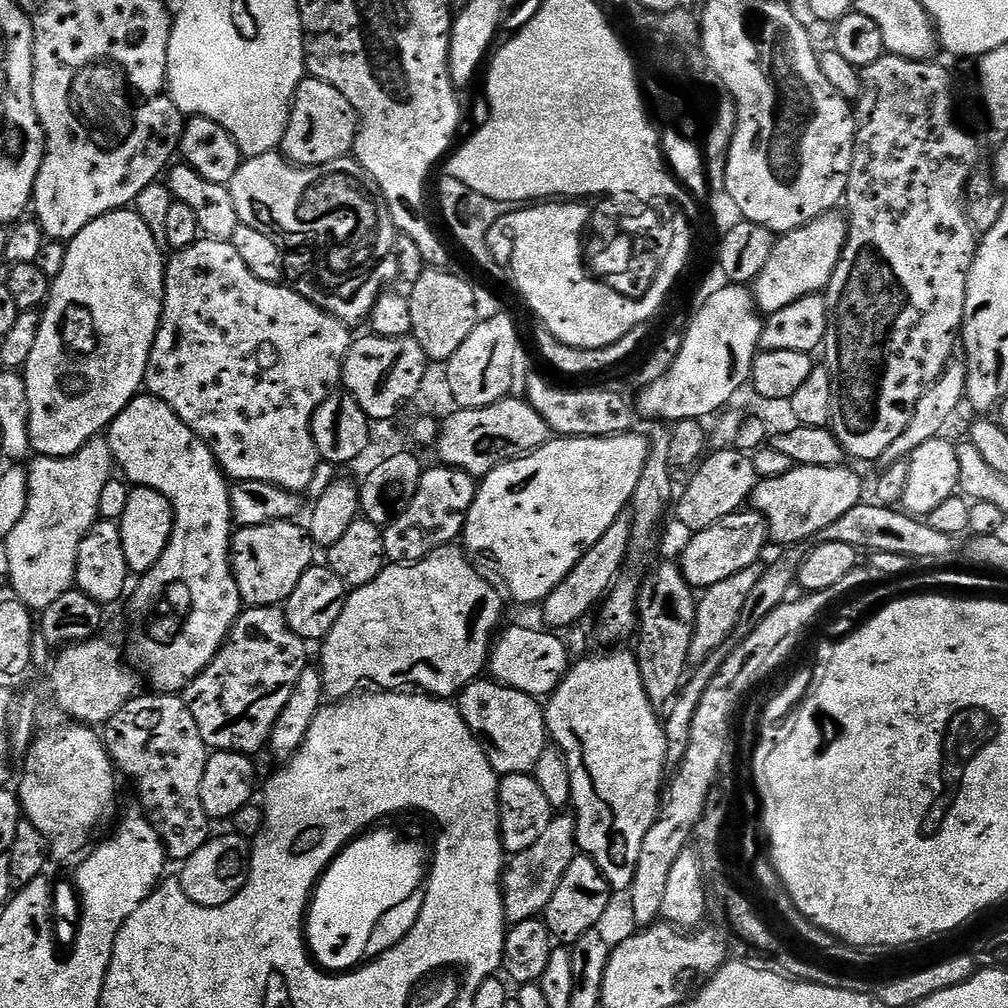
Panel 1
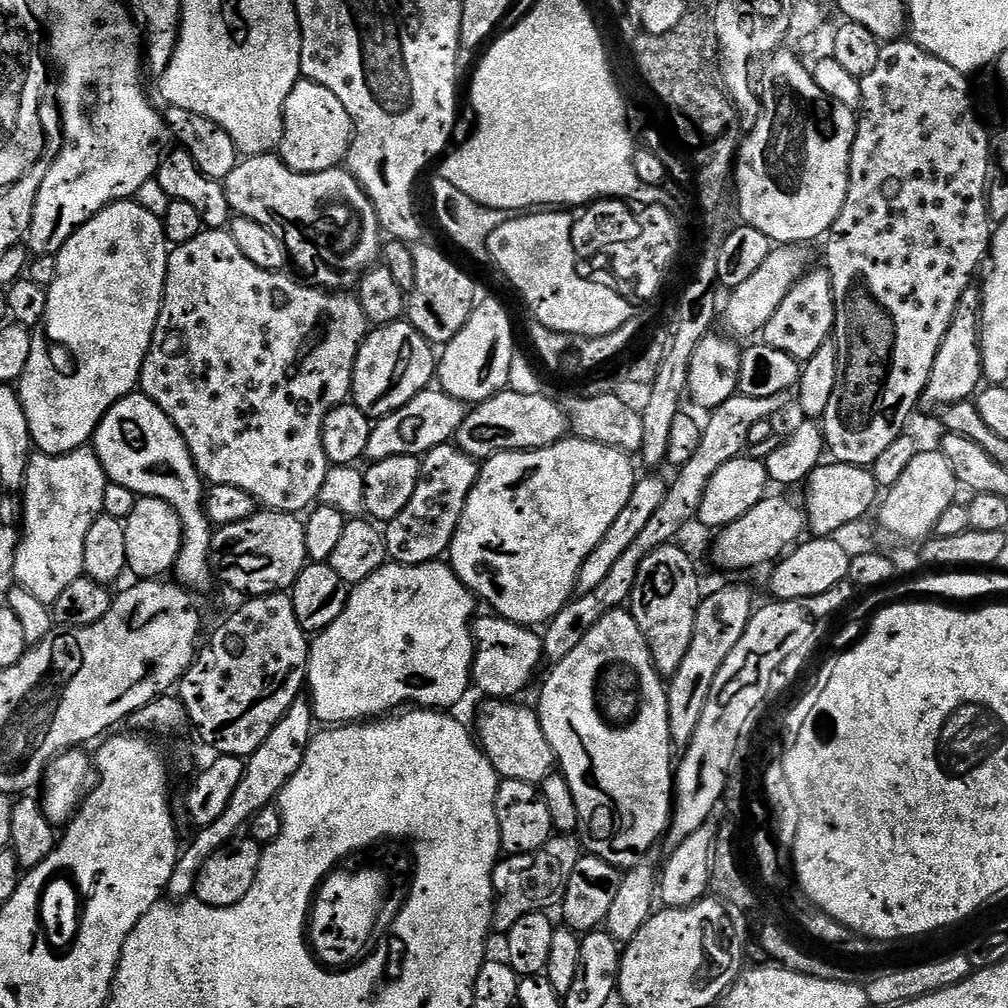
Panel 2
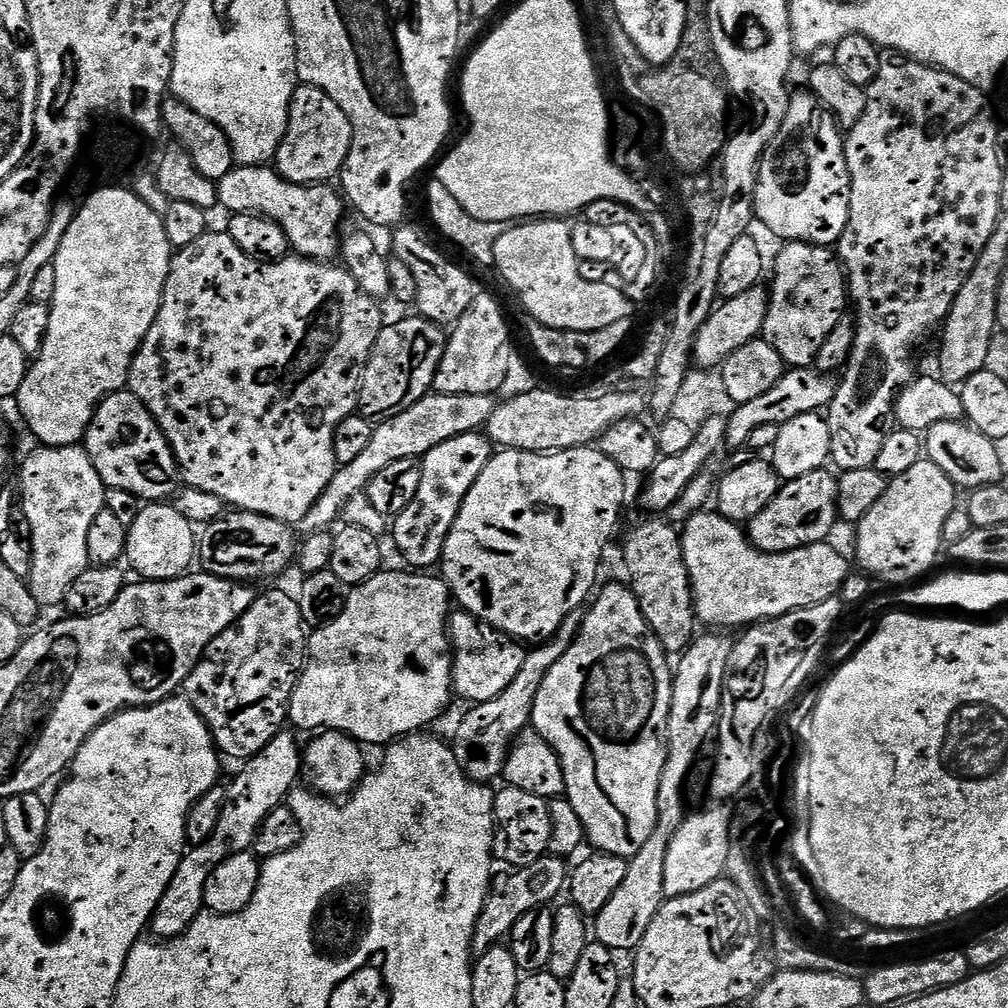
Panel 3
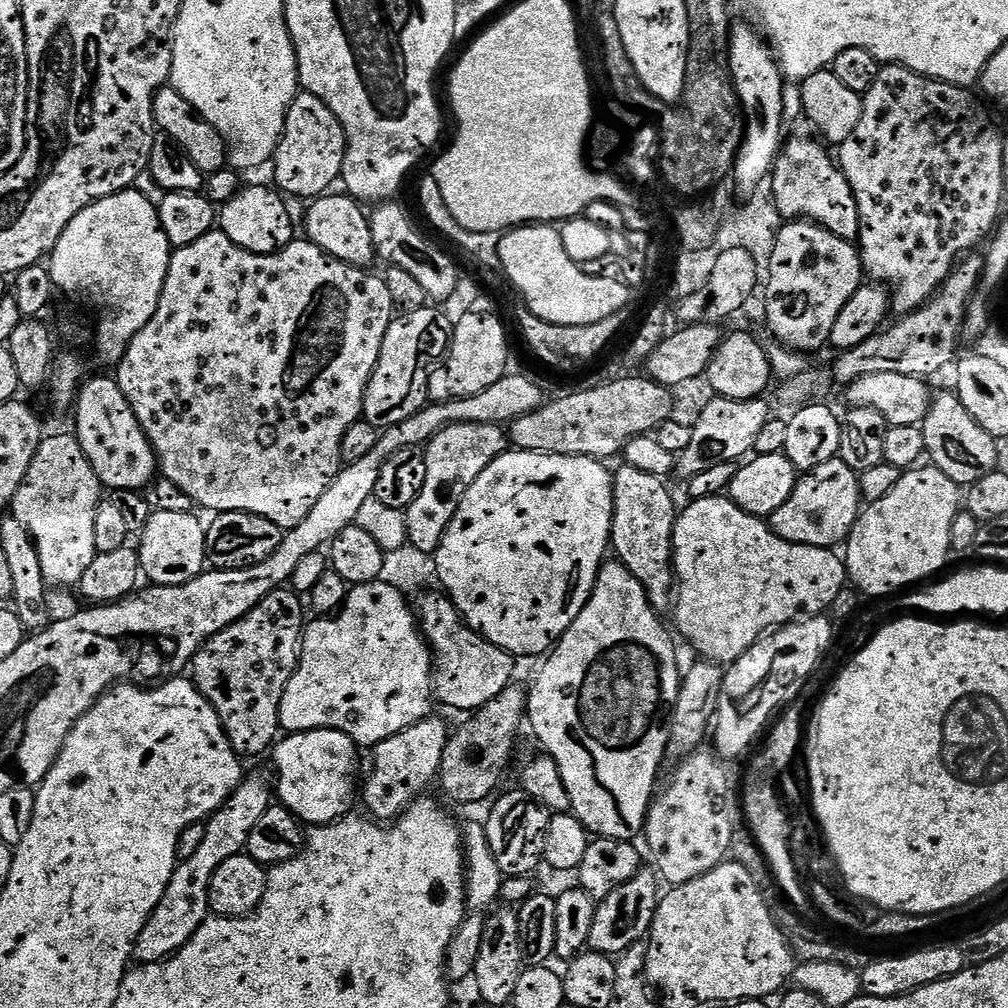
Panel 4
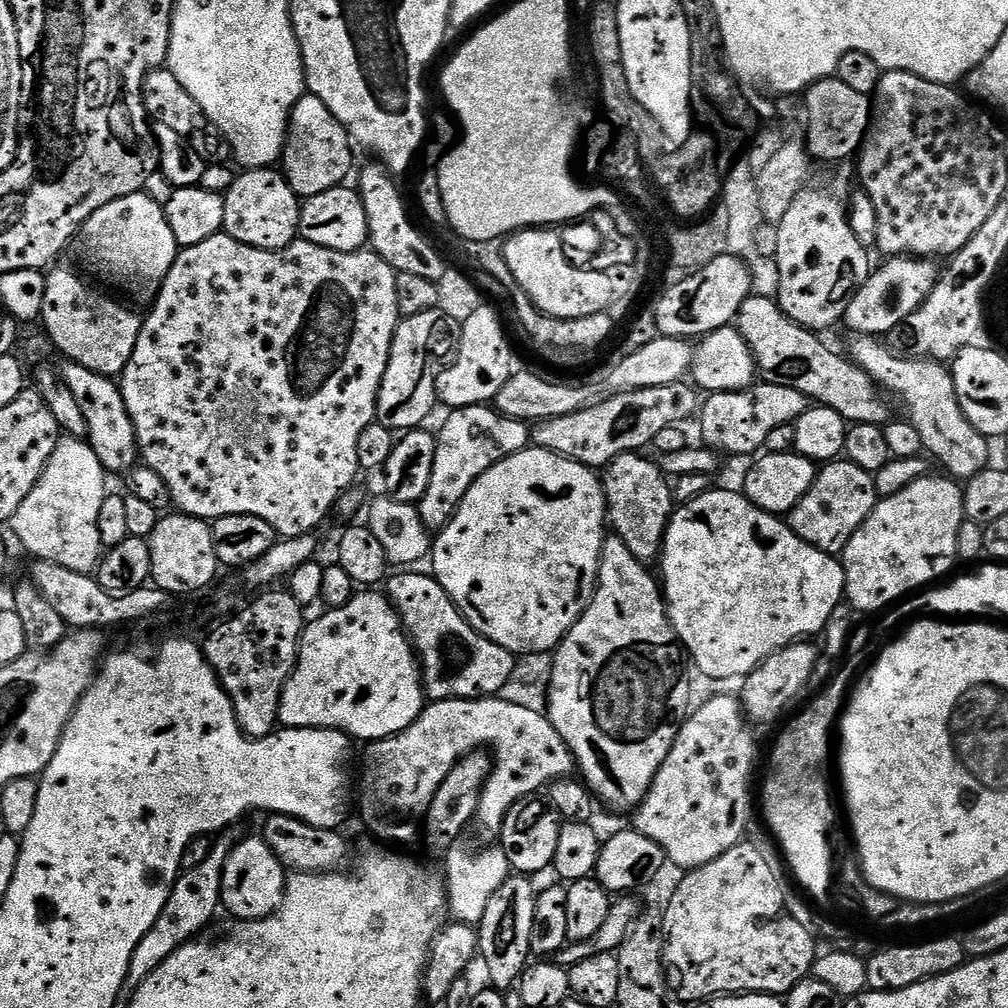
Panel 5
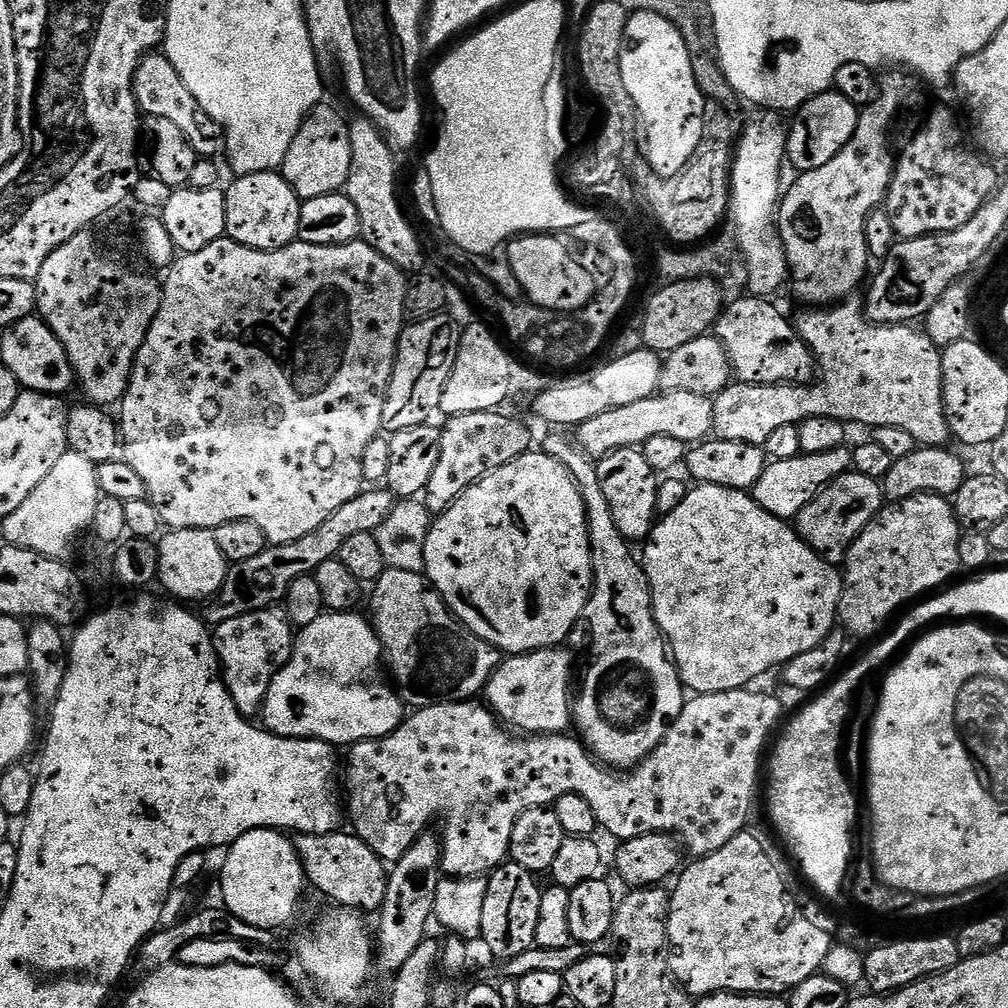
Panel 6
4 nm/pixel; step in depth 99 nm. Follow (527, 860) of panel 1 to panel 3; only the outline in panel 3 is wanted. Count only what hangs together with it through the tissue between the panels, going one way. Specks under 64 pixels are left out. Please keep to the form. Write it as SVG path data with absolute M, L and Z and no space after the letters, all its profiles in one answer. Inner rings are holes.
M551 854L539 856L534 862L530 862L524 868L518 868L509 871L509 876L495 877L494 883L491 885L488 896L484 900L482 906L482 914L478 914L478 922L472 926L472 955L473 957L480 957L486 954L486 950L497 947L503 938L511 937L514 926L518 922L518 918L522 918L522 914L530 914L536 908L542 908L551 905L552 899L559 894L560 891L565 891L566 885L570 880L570 868L561 857Z

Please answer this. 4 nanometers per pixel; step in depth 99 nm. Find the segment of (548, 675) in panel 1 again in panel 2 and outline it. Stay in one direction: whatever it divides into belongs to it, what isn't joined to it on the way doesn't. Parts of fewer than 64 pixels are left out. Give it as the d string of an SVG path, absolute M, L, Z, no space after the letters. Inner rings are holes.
M495 614L475 617L472 637L476 639L476 657L472 663L472 684L480 687L488 698L516 698L532 680L545 659L544 642L539 631L515 624Z

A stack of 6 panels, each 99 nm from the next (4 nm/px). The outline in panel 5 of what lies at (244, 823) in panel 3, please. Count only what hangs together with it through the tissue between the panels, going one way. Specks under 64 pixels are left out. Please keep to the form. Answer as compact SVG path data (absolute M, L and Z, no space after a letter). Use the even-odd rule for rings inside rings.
M228 834L221 835L213 843L210 854L206 854L206 862L202 862L202 866L189 872L181 871L180 875L176 877L176 884L173 886L171 894L168 895L166 906L162 906L162 914L158 914L158 922L154 922L154 926L146 934L146 938L142 938L142 942L138 942L138 946L130 958L130 970L124 979L125 993L136 992L138 986L142 986L145 978L154 974L154 970L158 970L158 966L162 966L162 962L166 962L166 958L170 958L170 954L174 954L182 945L195 941L199 937L196 935L215 918L216 911L218 913L221 911L222 874L233 847L234 840L231 840Z

